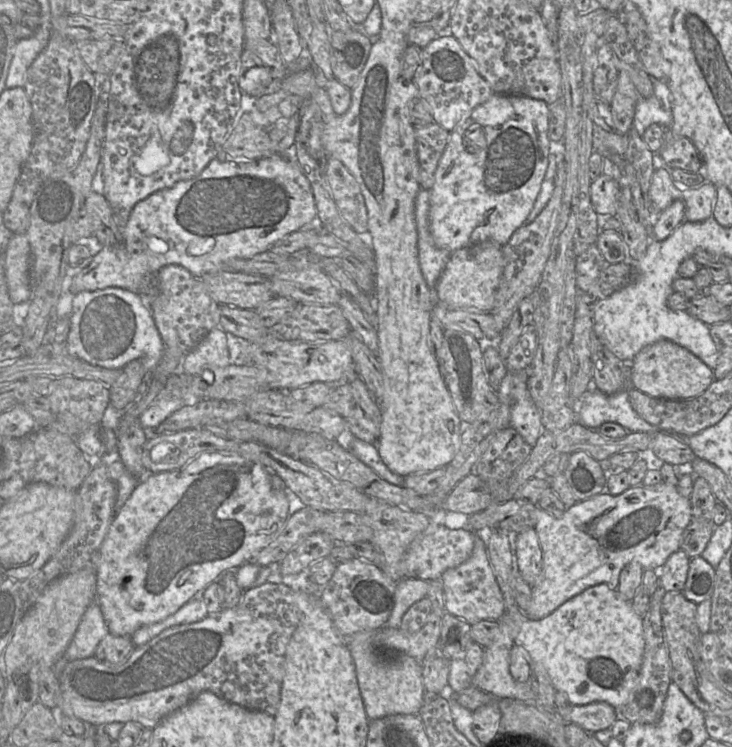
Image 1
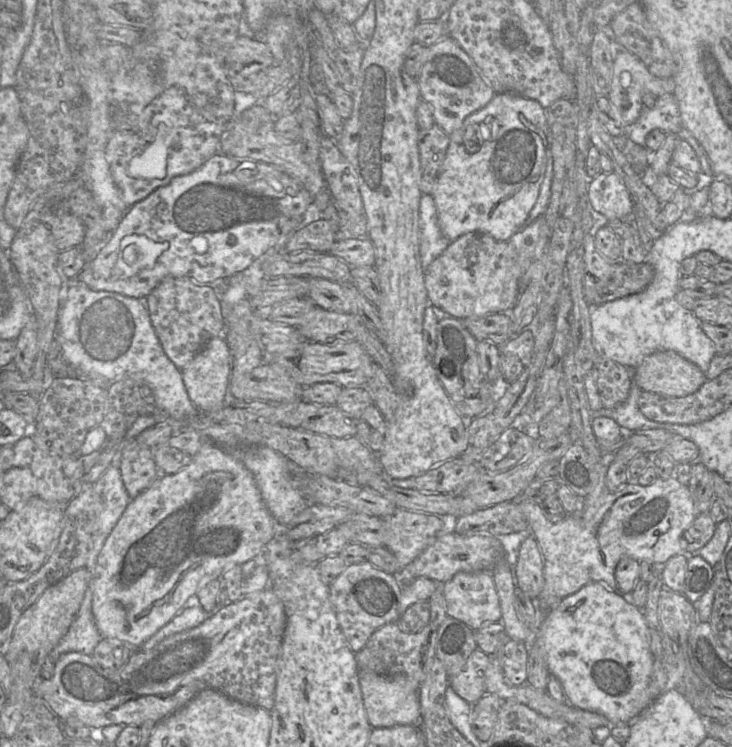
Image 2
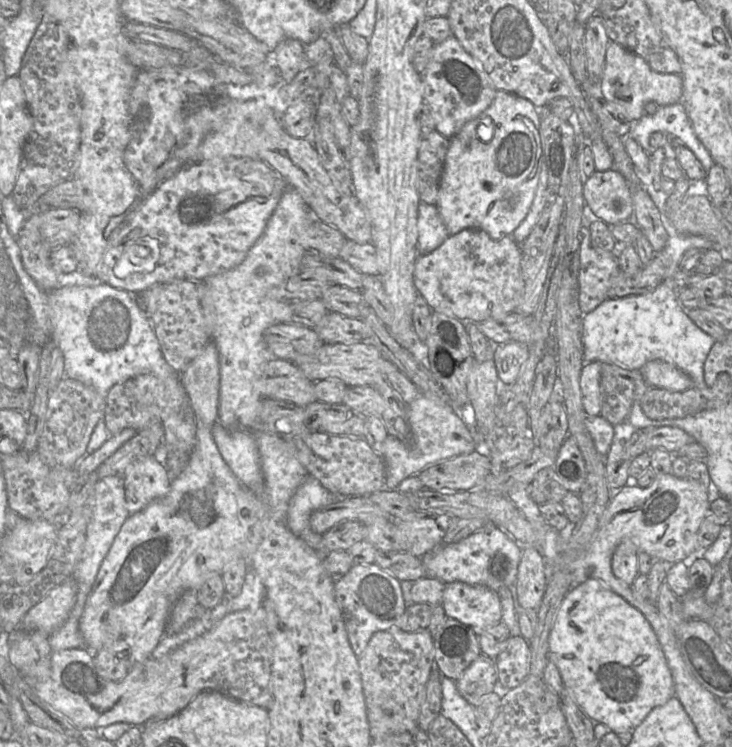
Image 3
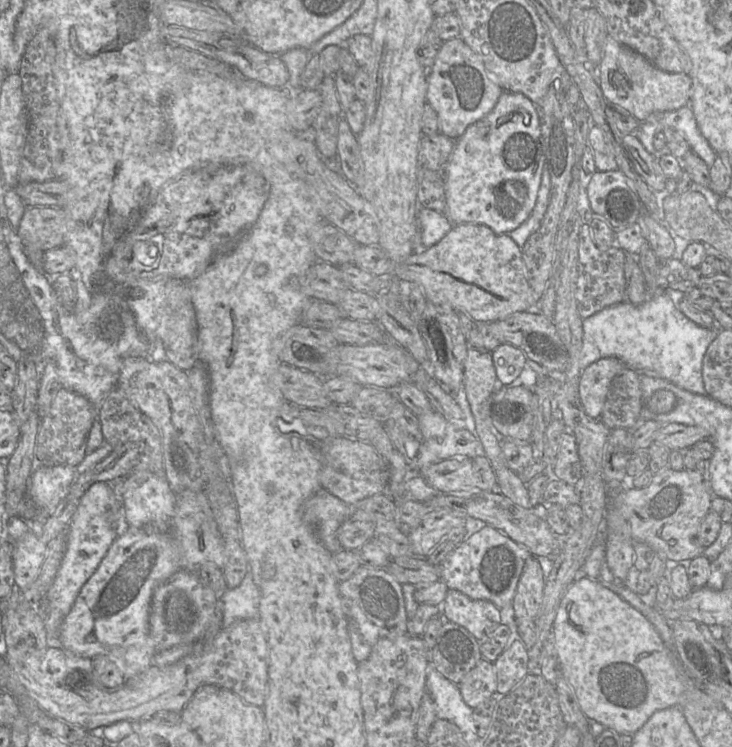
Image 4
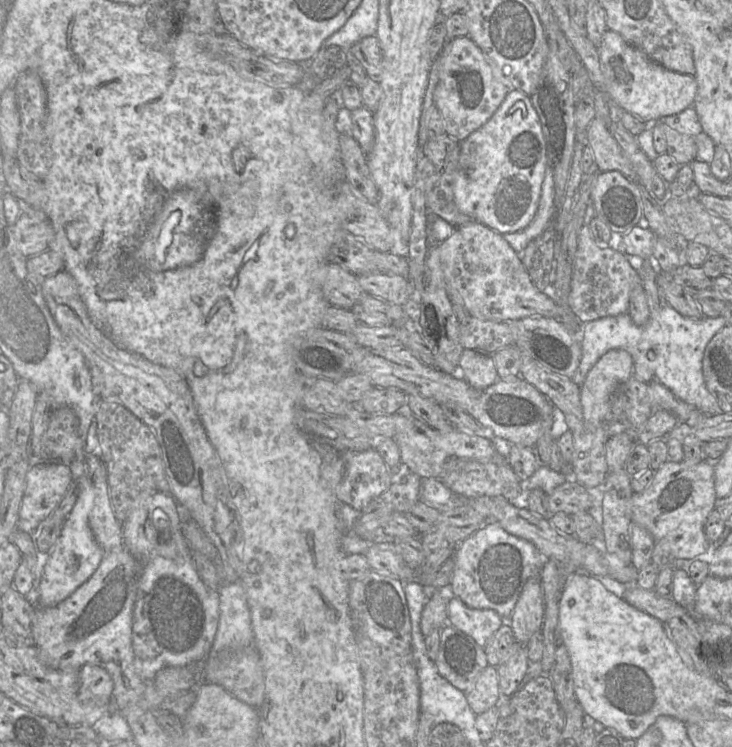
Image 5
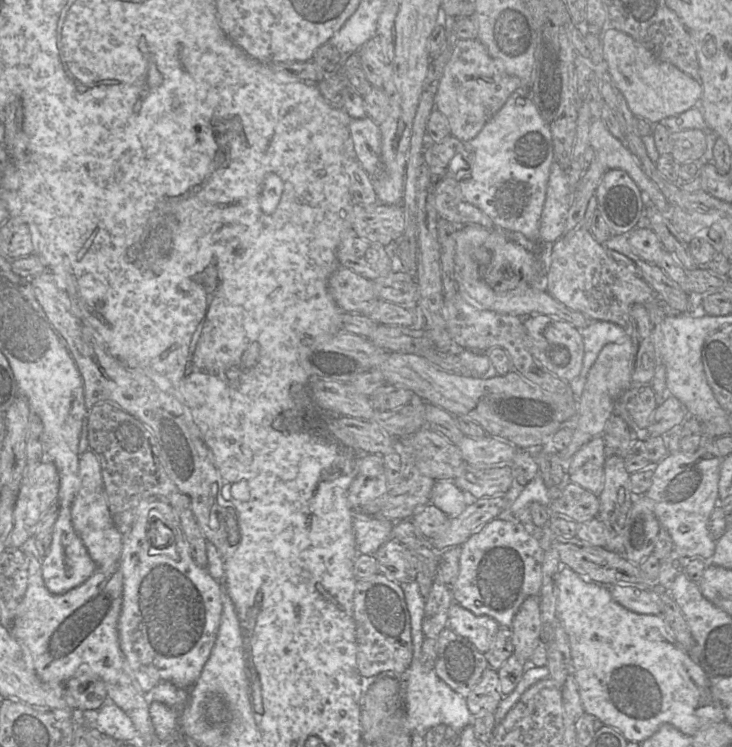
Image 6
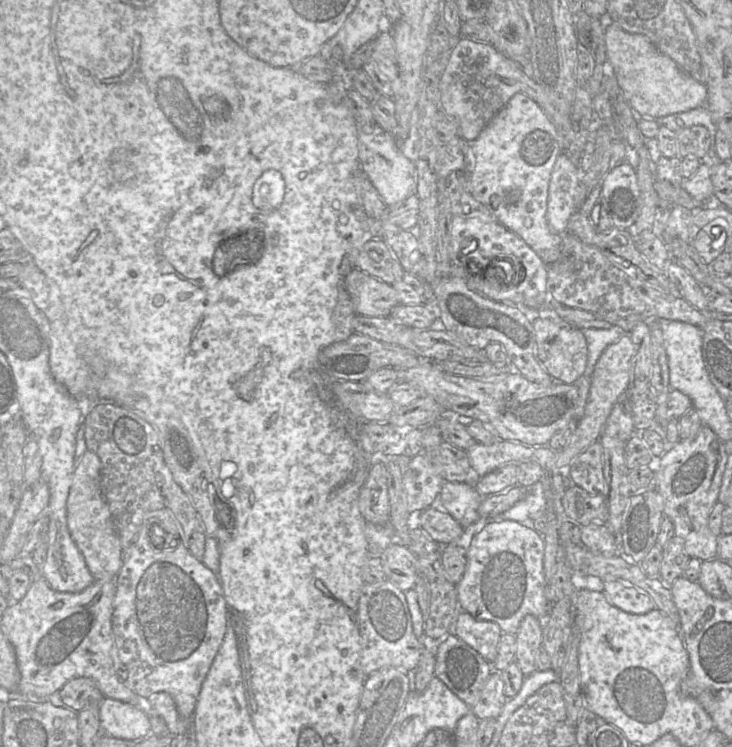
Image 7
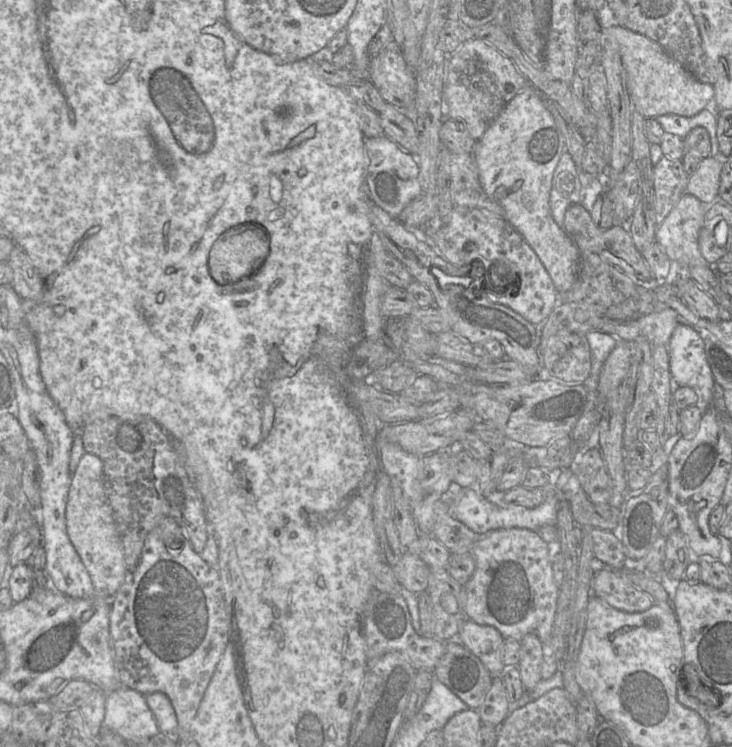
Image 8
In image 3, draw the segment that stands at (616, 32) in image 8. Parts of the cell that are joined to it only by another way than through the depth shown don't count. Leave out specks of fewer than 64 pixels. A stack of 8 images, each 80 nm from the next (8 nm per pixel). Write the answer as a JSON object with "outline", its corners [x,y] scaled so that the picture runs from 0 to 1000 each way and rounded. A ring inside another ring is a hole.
{"outline":[[[832,55],[820,111],[821,131],[846,142],[858,161],[873,161],[884,137],[895,137],[900,142],[930,137],[933,114],[932,99],[898,96],[876,75],[839,55]]]}

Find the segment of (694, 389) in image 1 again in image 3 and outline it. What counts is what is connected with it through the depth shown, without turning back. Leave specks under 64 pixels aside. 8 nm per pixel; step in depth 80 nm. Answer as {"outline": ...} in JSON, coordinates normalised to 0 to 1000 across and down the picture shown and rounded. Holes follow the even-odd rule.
{"outline":[[[902,482],[884,485],[874,497],[888,518],[930,525],[947,517],[936,498]]]}

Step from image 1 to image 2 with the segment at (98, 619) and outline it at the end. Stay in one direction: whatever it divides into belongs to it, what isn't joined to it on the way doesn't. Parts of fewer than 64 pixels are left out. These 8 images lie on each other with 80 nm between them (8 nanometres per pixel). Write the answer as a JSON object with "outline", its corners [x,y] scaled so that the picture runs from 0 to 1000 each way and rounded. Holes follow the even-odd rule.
{"outline":[[[126,772],[97,838],[67,876],[74,886],[85,876],[93,873],[126,877],[130,866],[141,854],[133,842],[126,821],[127,790],[128,780]]]}

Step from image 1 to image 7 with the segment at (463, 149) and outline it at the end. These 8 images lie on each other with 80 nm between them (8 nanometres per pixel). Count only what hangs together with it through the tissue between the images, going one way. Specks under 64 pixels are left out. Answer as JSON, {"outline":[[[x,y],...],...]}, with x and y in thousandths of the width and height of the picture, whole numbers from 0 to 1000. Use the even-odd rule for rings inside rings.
{"outline":[[[705,124],[657,175],[645,199],[650,213],[641,246],[645,262],[663,274],[682,299],[709,316],[746,355],[758,351],[765,344],[768,316],[751,307],[746,281],[751,237],[766,201],[760,173],[745,150],[720,127]]]}

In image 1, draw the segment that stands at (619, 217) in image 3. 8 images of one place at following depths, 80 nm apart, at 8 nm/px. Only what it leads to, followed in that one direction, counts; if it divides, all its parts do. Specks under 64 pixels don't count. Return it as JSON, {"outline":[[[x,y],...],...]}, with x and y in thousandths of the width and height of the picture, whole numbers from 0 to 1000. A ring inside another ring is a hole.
{"outline":[[[825,233],[806,245],[807,273],[816,288],[840,289],[848,248]]]}

